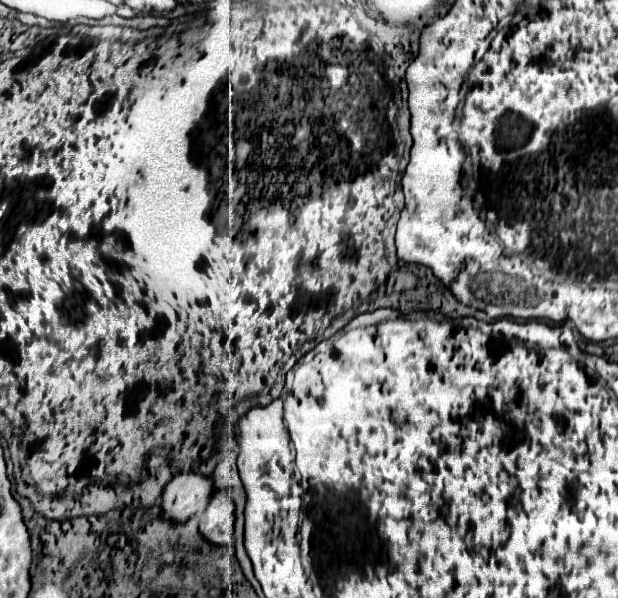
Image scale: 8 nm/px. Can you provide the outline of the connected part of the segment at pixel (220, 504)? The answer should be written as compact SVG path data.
M223 491L223 499L219 499L219 495L213 493L213 501L209 501L209 509L205 509L205 513L203 513L199 531L211 543L219 543L219 545L233 543L235 503L225 491Z

